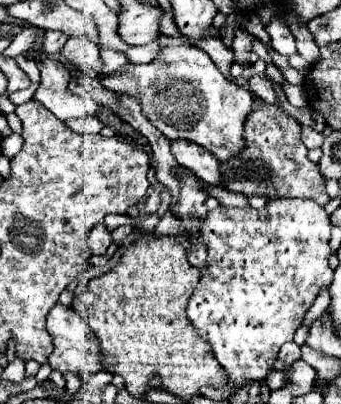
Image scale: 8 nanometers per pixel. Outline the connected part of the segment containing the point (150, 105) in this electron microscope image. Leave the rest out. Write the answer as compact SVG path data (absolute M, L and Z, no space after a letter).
M163 34L157 40L163 50L151 64L125 64L117 72L101 78L101 84L117 94L137 96L143 114L169 138L193 140L207 148L219 162L233 160L245 148L243 124L251 110L253 94L227 80L201 48L171 40Z

